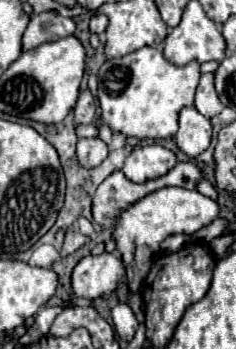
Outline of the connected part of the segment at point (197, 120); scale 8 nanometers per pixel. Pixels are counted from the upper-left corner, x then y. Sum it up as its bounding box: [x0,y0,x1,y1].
[176,107,212,157]

